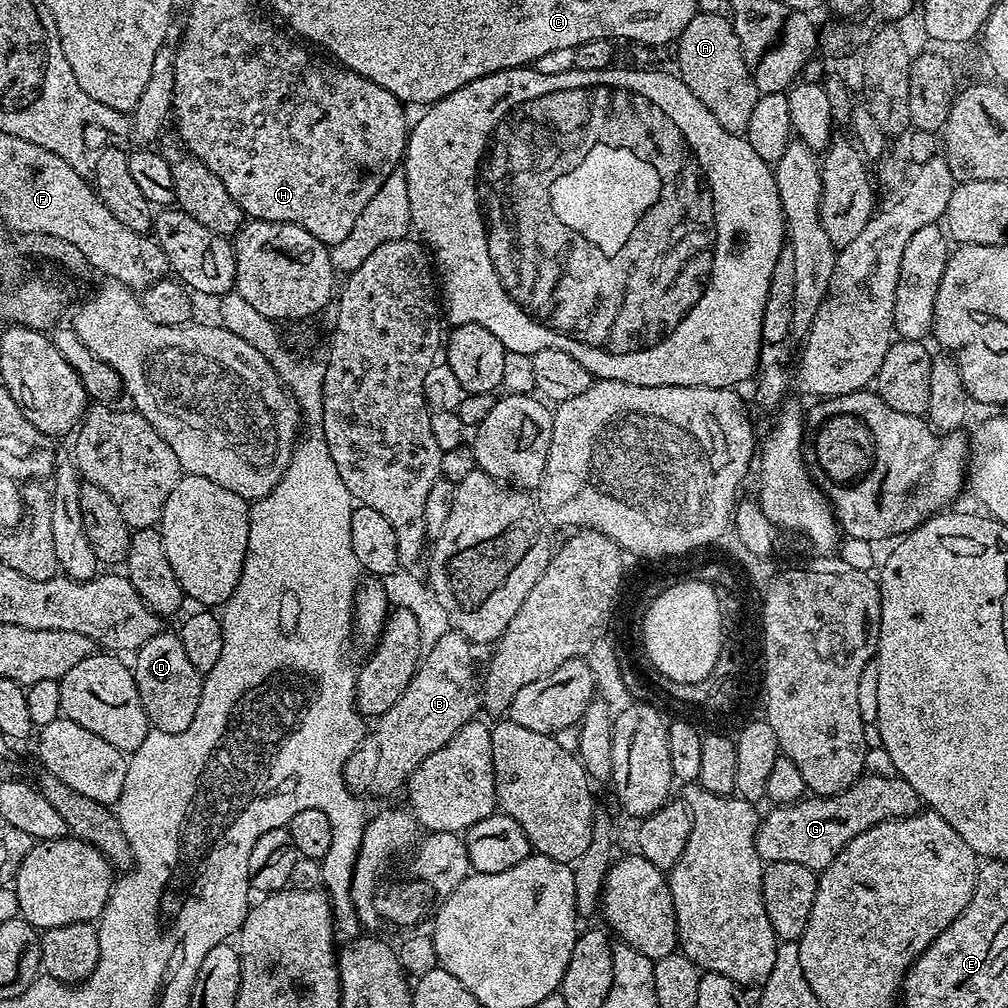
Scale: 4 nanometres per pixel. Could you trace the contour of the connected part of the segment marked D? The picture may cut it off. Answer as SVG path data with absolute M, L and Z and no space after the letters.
M174 632L155 635L135 653L134 660L133 676L149 725L157 733L167 736L188 729L190 723L194 722L198 704L201 702L203 675L191 665L179 635Z

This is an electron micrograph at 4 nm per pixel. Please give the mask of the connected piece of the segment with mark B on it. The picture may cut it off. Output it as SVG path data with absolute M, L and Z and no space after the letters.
M448 630L445 636L440 636L432 644L432 649L423 653L420 667L417 668L412 681L406 686L402 698L386 710L378 718L376 729L365 731L364 739L360 741L359 746L352 752L352 757L348 759L346 769L346 783L351 792L355 792L357 797L364 796L388 796L391 792L396 792L405 787L408 783L408 777L418 765L430 754L443 750L446 742L462 730L464 724L473 719L472 716L482 708L482 696L478 691L478 684L472 681L472 651L473 645L460 632Z

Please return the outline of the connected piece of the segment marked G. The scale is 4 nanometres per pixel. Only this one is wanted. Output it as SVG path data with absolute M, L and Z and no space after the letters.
M865 774L836 796L809 795L796 804L773 807L772 813L761 819L756 830L756 849L761 861L798 862L814 873L821 873L849 842L866 830L887 820L901 820L921 811L920 795L910 782L895 774L871 776Z

